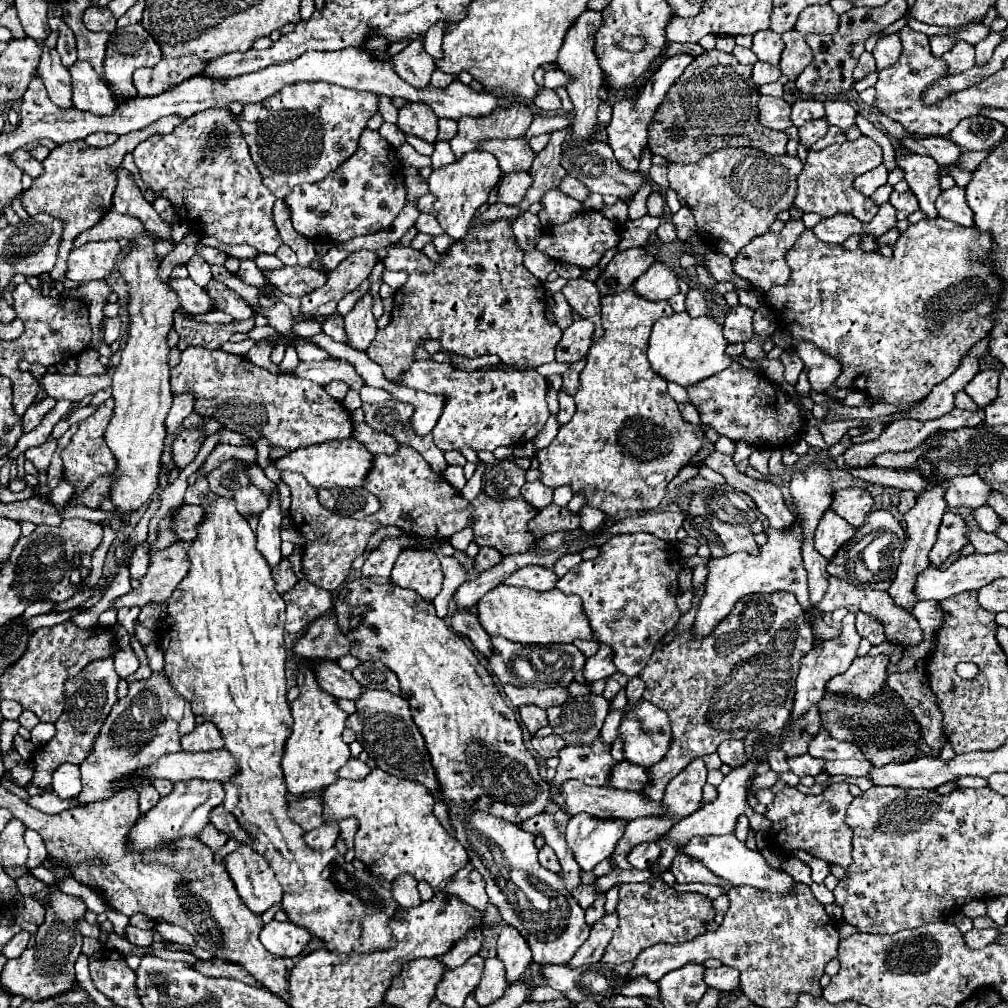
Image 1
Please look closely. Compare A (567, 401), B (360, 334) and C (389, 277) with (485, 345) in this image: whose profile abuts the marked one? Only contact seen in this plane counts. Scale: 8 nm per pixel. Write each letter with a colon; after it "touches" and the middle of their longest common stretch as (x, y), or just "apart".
A: apart
B: touches (372, 340)
C: touches (403, 272)

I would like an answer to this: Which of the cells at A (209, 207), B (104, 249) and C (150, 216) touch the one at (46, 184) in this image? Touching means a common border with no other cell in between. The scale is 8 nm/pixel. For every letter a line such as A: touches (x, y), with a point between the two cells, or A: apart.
A: touches (159, 133)
B: touches (67, 267)
C: touches (115, 185)

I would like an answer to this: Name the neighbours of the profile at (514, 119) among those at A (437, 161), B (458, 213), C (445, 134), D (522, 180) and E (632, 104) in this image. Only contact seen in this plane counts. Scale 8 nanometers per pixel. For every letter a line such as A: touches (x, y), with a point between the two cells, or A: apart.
A: touches (452, 152)
B: touches (468, 152)
C: touches (456, 131)
D: apart
E: apart

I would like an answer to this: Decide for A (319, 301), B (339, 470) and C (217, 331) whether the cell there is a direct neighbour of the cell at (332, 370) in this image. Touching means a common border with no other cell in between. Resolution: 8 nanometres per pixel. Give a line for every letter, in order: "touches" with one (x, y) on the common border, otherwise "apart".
A: apart
B: apart
C: apart

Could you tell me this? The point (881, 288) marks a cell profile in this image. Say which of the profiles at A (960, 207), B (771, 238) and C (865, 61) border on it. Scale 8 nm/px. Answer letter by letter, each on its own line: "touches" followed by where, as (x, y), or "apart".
A: touches (956, 223)
B: touches (786, 263)
C: apart

